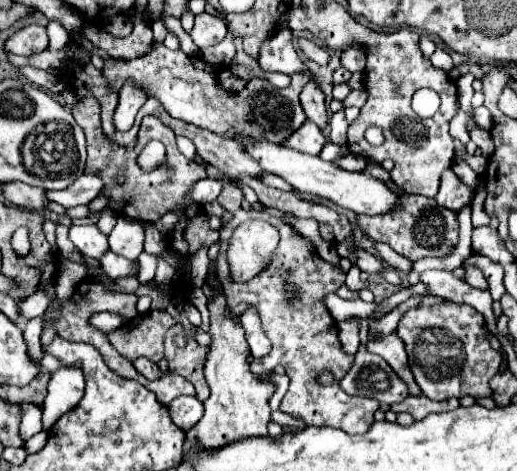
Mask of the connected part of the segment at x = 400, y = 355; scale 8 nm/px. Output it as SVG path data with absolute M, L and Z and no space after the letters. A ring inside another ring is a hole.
M380 334L372 340L368 340L366 350L372 354L382 356L390 368L394 368L394 372L408 384L410 394L420 396L420 388L414 382L414 376L408 368L408 360L406 360L406 350L404 350L404 342L396 336L396 334Z

